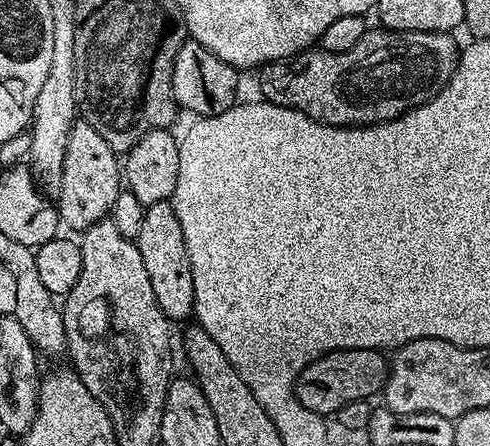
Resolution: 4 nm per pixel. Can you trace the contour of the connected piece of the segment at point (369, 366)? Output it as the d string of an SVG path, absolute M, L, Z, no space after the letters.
M340 349L334 353L323 355L308 365L297 378L295 392L297 397L312 413L322 415L336 415L341 408L356 401L369 401L380 394L385 387L385 380L389 377L389 361L380 349Z

